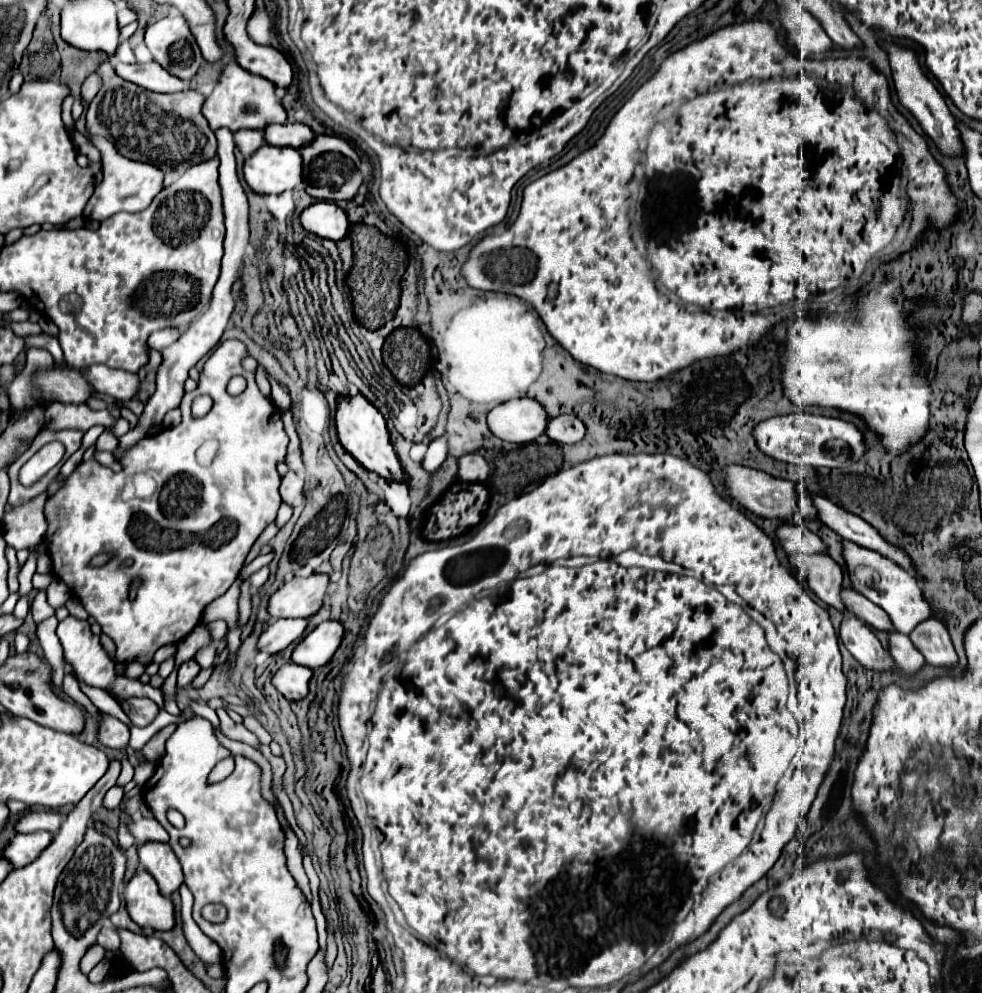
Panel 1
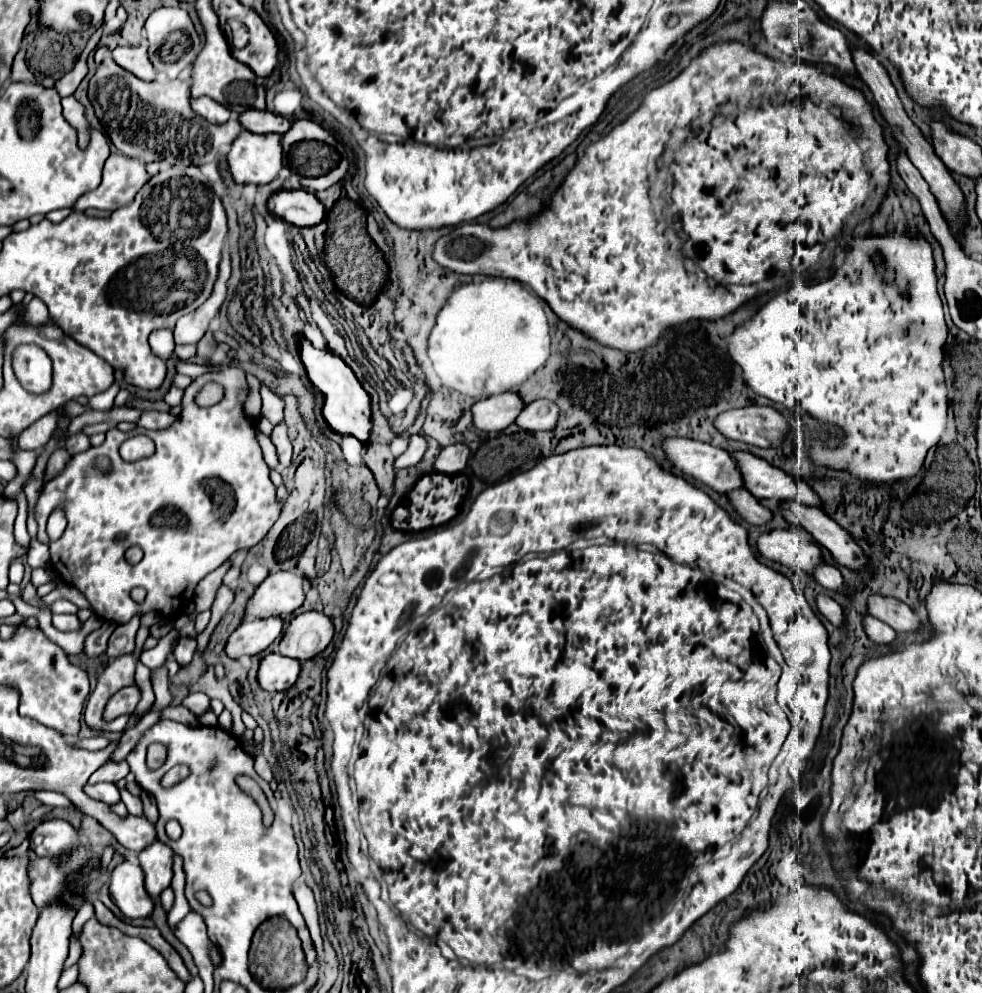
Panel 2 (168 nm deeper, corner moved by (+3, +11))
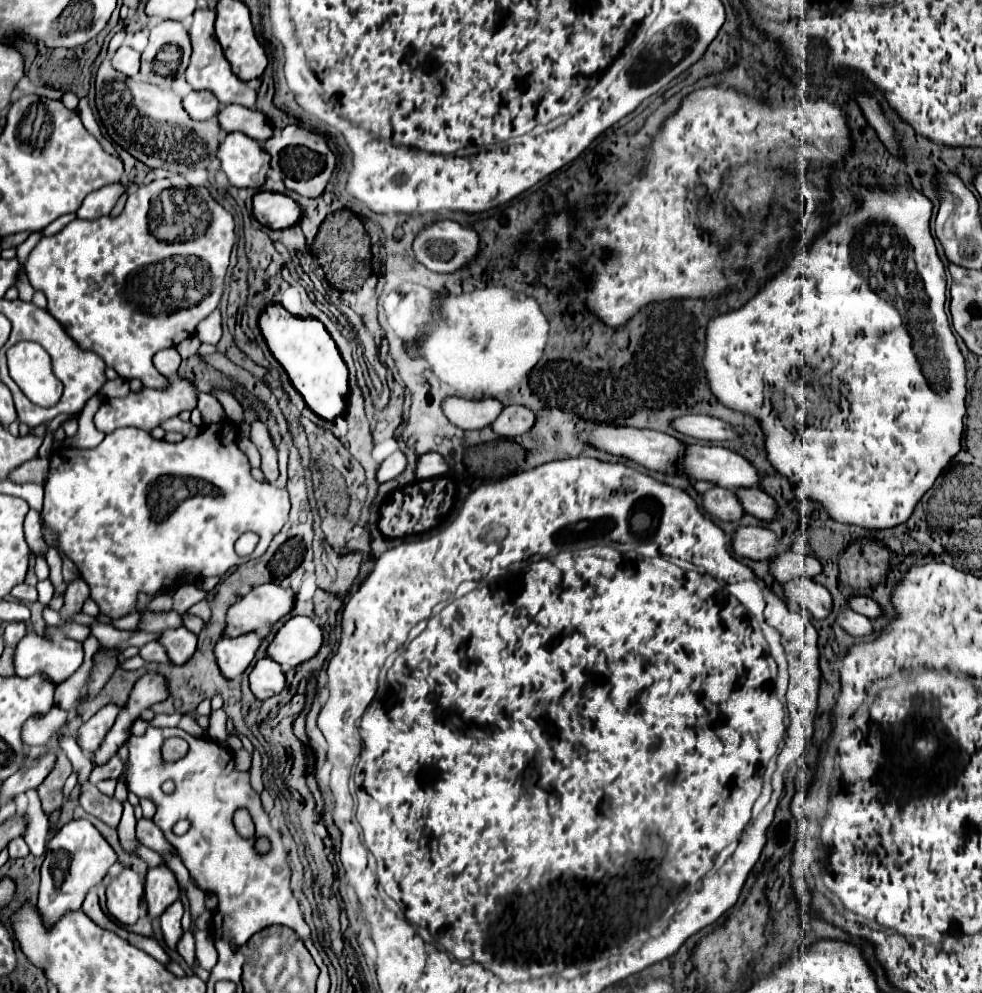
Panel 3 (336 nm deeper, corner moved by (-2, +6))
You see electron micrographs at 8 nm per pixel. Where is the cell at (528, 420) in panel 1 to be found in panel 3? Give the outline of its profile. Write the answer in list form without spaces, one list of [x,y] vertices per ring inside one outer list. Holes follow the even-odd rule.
[[[449,397],[443,403],[443,411],[451,423],[457,427],[469,431],[469,429],[485,429],[499,417],[503,411],[503,403],[497,399],[481,399],[481,401],[471,401],[471,399],[459,399],[459,397]]]

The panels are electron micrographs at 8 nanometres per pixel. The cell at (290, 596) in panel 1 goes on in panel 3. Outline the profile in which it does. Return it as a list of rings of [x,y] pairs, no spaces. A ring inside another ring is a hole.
[[[267,583],[249,591],[227,613],[227,637],[237,637],[255,629],[271,627],[281,617],[289,615],[295,607],[295,595],[291,589]]]

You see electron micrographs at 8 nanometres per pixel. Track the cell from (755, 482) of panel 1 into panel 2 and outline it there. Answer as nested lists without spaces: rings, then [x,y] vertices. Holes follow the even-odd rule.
[[[664,438],[662,440],[662,450],[664,450],[664,458],[676,468],[680,470],[682,474],[714,488],[716,492],[720,494],[726,494],[734,488],[742,488],[742,476],[740,472],[736,470],[736,464],[730,456],[730,452],[722,450],[722,448],[716,448],[716,446],[710,446],[706,442],[698,442],[698,440],[692,440],[692,438]]]

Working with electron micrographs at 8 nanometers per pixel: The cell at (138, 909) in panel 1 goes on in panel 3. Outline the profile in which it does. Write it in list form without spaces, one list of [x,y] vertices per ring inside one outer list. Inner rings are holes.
[[[125,869],[107,887],[107,909],[123,925],[135,925],[141,911],[143,883],[133,869]]]

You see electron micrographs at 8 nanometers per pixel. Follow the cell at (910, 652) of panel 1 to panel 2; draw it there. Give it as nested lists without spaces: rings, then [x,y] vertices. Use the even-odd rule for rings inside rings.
[[[864,616],[862,626],[864,626],[866,636],[876,644],[890,644],[896,638],[896,632],[888,624],[884,624],[872,616]]]

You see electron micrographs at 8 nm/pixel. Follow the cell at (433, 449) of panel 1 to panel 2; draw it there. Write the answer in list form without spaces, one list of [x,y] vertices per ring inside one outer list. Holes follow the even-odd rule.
[[[414,434],[410,436],[410,444],[408,444],[408,450],[404,454],[400,454],[396,460],[394,460],[394,468],[400,470],[400,468],[408,468],[408,466],[416,466],[422,456],[426,452],[426,440],[422,434]]]

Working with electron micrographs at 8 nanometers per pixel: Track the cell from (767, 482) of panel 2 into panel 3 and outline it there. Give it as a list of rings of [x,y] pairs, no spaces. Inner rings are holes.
[[[689,445],[681,463],[687,477],[715,481],[723,489],[761,487],[761,475],[755,465],[725,447]]]

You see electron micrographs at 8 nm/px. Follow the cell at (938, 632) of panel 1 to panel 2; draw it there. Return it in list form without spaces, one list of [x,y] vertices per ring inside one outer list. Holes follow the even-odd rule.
[[[872,594],[866,600],[868,614],[890,624],[896,632],[916,632],[920,628],[920,622],[916,620],[914,612],[896,598],[884,598],[880,594]]]

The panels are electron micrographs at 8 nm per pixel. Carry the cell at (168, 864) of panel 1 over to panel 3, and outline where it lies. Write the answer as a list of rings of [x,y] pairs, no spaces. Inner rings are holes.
[[[167,865],[151,867],[145,877],[145,903],[151,917],[159,917],[173,901],[179,899],[179,885]]]

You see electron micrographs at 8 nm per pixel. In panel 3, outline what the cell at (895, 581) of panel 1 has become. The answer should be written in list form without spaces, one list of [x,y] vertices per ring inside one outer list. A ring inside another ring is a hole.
[[[735,489],[735,493],[739,495],[745,513],[751,513],[763,521],[773,521],[779,517],[777,501],[771,495],[767,495],[765,491],[761,491],[761,489]]]

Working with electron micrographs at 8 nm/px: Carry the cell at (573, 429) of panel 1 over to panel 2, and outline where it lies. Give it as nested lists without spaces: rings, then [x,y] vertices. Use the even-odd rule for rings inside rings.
[[[534,400],[524,404],[522,412],[516,418],[516,424],[528,432],[552,430],[558,422],[558,408],[550,404],[550,400]]]

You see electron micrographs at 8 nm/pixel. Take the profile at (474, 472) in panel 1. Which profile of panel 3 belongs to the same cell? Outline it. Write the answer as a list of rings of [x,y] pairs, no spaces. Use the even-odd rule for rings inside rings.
[[[425,453],[417,461],[415,477],[417,479],[433,479],[433,477],[445,475],[447,471],[449,471],[449,465],[439,453]]]

